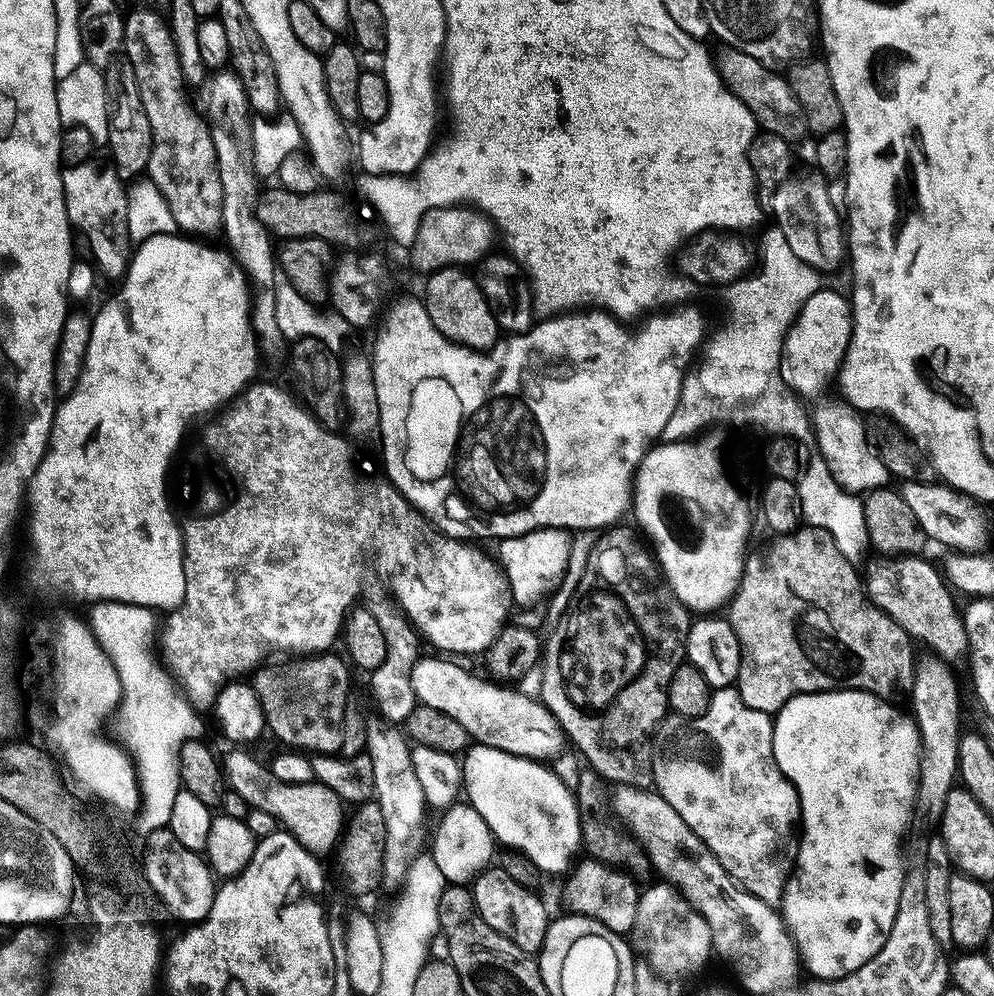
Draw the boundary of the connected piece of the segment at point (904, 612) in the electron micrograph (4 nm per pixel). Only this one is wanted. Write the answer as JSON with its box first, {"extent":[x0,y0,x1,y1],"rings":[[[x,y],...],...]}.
{"extent":[866,555,968,658],"rings":[[[919,555],[881,559],[877,568],[866,572],[866,591],[871,600],[906,630],[913,641],[924,640],[933,653],[944,658],[963,657],[968,651],[968,635],[961,609],[956,609],[953,589],[928,560]]]}

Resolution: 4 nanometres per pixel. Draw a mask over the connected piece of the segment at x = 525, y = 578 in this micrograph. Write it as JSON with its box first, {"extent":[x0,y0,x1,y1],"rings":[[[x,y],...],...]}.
{"extent":[498,528,572,608],"rings":[[[535,528],[524,536],[510,536],[499,541],[498,563],[508,578],[512,603],[524,608],[556,591],[570,558],[572,537],[562,528]]]}

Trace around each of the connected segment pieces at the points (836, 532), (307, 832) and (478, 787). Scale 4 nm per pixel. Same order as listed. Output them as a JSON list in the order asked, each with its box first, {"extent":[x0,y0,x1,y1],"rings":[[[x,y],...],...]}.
[{"extent":[797,455,869,565],"rings":[[[813,455],[805,465],[804,473],[800,477],[797,488],[800,496],[801,517],[809,527],[822,528],[830,532],[838,544],[843,556],[855,565],[861,565],[864,558],[864,550],[869,547],[868,531],[865,526],[865,514],[863,501],[853,493],[847,492],[844,496],[838,496],[836,488],[828,480],[828,463],[821,455]]]},{"extent":[222,750,344,856],"rings":[[[234,750],[223,757],[222,770],[231,791],[242,796],[251,809],[268,812],[308,852],[323,856],[336,846],[343,831],[344,802],[325,784],[317,780],[286,783],[276,779],[265,763],[263,765],[242,750]]]},{"extent":[462,743,582,874],"rings":[[[473,743],[462,756],[462,792],[465,797],[468,795],[468,797],[466,797],[467,803],[472,805],[474,810],[482,816],[486,822],[486,826],[489,827],[492,835],[501,845],[504,843],[510,848],[517,848],[526,859],[532,860],[534,867],[541,868],[544,872],[561,872],[561,874],[564,874],[567,873],[570,868],[568,859],[570,859],[576,851],[579,853],[582,848],[582,841],[580,839],[580,817],[582,813],[574,792],[571,792],[548,767],[549,765],[547,763],[530,760],[527,756],[515,756],[509,752],[503,752],[497,748],[486,746],[485,744]]]}]

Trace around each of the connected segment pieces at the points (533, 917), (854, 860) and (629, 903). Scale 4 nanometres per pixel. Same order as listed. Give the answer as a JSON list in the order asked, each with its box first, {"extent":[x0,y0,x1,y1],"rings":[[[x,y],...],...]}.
[{"extent":[470,866,550,954],"rings":[[[496,866],[487,867],[472,880],[470,891],[476,903],[476,912],[498,934],[510,938],[522,951],[529,954],[539,953],[546,938],[550,915],[544,904],[528,888],[523,888],[508,872]]]},{"extent":[772,688,921,980],"rings":[[[842,688],[834,692],[803,692],[801,696],[792,696],[774,716],[772,725],[774,758],[778,762],[782,774],[796,788],[800,799],[800,819],[802,821],[802,831],[798,836],[794,875],[784,888],[782,915],[803,967],[805,964],[812,971],[811,975],[817,980],[840,979],[844,975],[858,970],[863,963],[870,962],[882,950],[897,913],[898,898],[902,891],[906,867],[906,856],[902,851],[902,845],[905,843],[906,833],[909,831],[913,819],[921,747],[920,732],[913,717],[907,711],[905,711],[906,713],[899,712],[892,704],[895,703],[889,702],[885,697],[876,696],[873,692],[861,692],[858,688]]]},{"extent":[564,858,640,933],"rings":[[[584,858],[575,868],[576,865],[567,873],[568,881],[564,884],[564,904],[568,907],[565,909],[577,916],[589,916],[591,920],[602,922],[602,926],[615,932],[631,933],[640,901],[637,881],[629,873],[591,858]]]}]

